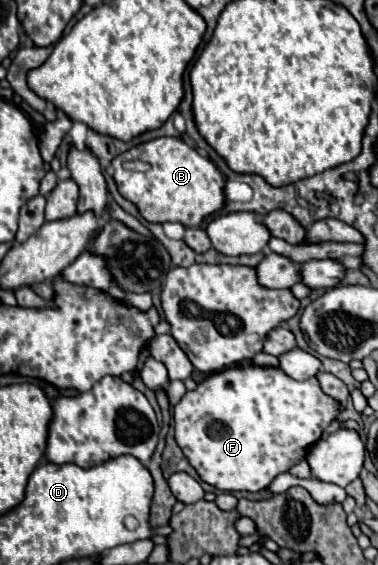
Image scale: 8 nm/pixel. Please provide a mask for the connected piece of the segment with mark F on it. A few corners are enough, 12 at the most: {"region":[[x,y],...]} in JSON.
{"region":[[212,373],[174,407],[202,481],[262,491],[338,417],[316,377]]}

